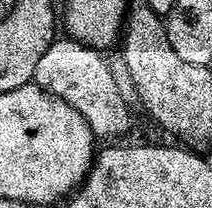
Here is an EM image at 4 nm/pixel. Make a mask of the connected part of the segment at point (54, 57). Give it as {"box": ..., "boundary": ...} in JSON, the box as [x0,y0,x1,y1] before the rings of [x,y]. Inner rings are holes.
{"box":[32,38,129,137],"boundary":[[[55,38],[51,46],[47,46],[46,52],[35,66],[32,83],[55,94],[55,98],[63,98],[63,102],[75,106],[75,110],[79,110],[79,114],[87,118],[94,137],[123,135],[129,128],[129,108],[121,97],[121,88],[117,85],[108,62],[101,57],[104,55],[79,40],[64,39]]]}

